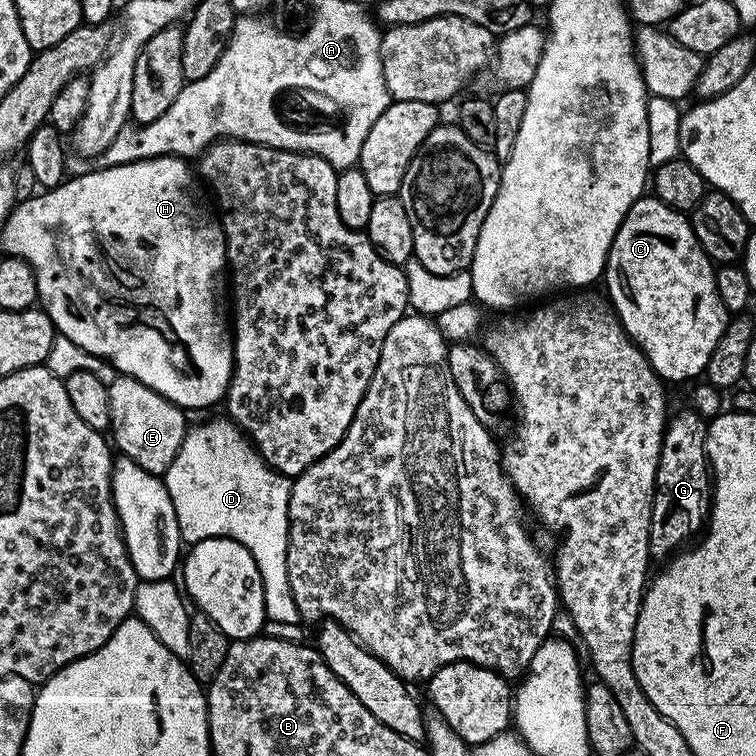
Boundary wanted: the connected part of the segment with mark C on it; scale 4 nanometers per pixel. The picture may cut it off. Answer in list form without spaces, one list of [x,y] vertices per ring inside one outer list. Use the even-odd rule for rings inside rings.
[[[645,194],[630,206],[618,234],[608,251],[608,267],[606,269],[606,281],[608,280],[608,296],[611,307],[614,309],[620,325],[624,328],[624,333],[644,351],[644,357],[650,362],[650,366],[660,376],[661,380],[671,382],[671,380],[692,380],[696,375],[703,373],[710,362],[710,354],[714,354],[714,346],[718,346],[718,338],[722,338],[726,323],[726,313],[724,303],[718,298],[716,289],[716,274],[713,261],[709,260],[707,254],[702,250],[698,238],[692,229],[692,221],[683,212],[676,212],[670,206],[666,206],[661,200],[657,200],[655,195]]]

